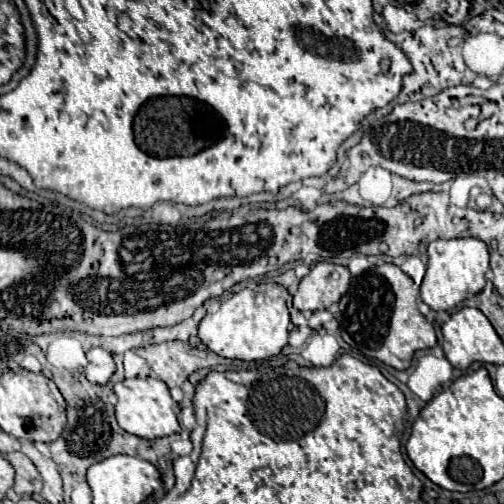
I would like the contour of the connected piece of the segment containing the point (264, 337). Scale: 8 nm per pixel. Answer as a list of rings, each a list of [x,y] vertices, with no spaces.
[[[257,284],[253,290],[243,288],[229,296],[221,308],[213,314],[207,314],[199,322],[199,338],[201,342],[223,358],[237,360],[265,360],[275,356],[287,344],[289,334],[289,310],[287,310],[289,292],[275,284]]]

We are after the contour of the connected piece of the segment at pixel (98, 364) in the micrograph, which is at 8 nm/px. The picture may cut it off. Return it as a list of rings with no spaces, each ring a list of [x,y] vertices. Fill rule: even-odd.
[[[91,348],[87,352],[87,360],[89,360],[89,364],[85,368],[87,380],[93,384],[101,384],[101,386],[107,384],[115,372],[115,362],[113,362],[111,354],[103,348]]]

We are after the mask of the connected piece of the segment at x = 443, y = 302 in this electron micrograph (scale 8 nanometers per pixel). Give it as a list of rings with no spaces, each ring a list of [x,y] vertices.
[[[479,238],[435,240],[429,244],[429,260],[427,260],[427,272],[421,284],[421,298],[435,312],[451,310],[459,302],[473,298],[485,288],[487,270],[489,270],[489,250]]]

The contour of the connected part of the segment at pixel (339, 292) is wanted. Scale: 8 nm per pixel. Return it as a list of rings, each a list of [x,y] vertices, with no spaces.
[[[319,262],[301,280],[297,294],[293,296],[293,306],[301,312],[305,310],[327,310],[331,304],[347,292],[351,274],[345,266]]]

